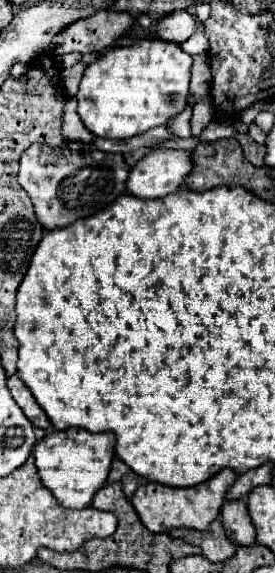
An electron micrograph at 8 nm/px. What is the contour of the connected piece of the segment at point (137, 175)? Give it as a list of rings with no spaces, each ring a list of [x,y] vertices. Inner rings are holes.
[[[152,150],[130,170],[126,190],[142,200],[168,196],[182,188],[188,168],[192,168],[192,164],[188,164],[186,150]]]

